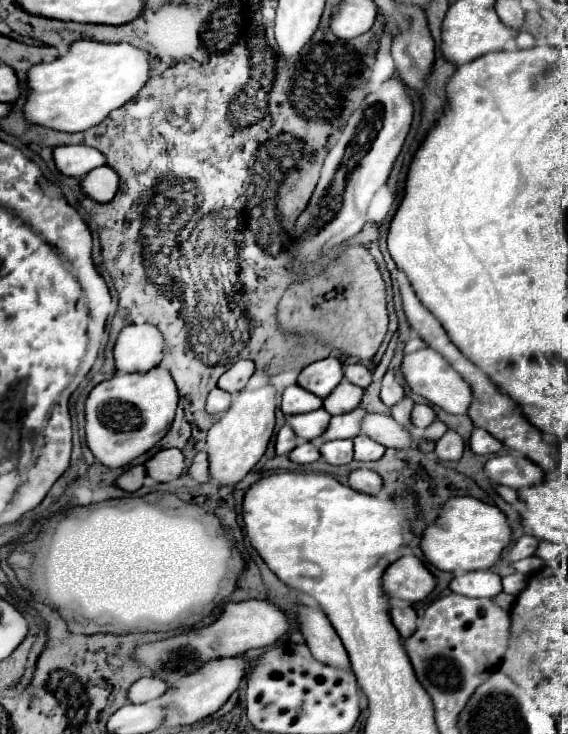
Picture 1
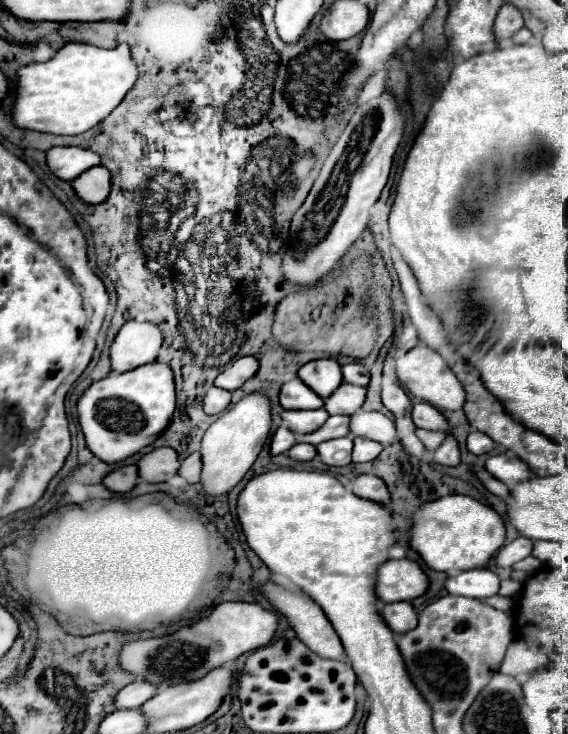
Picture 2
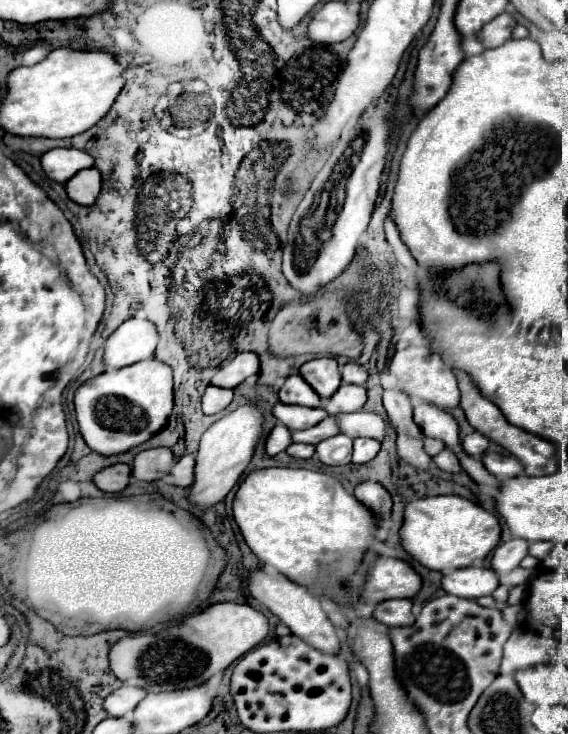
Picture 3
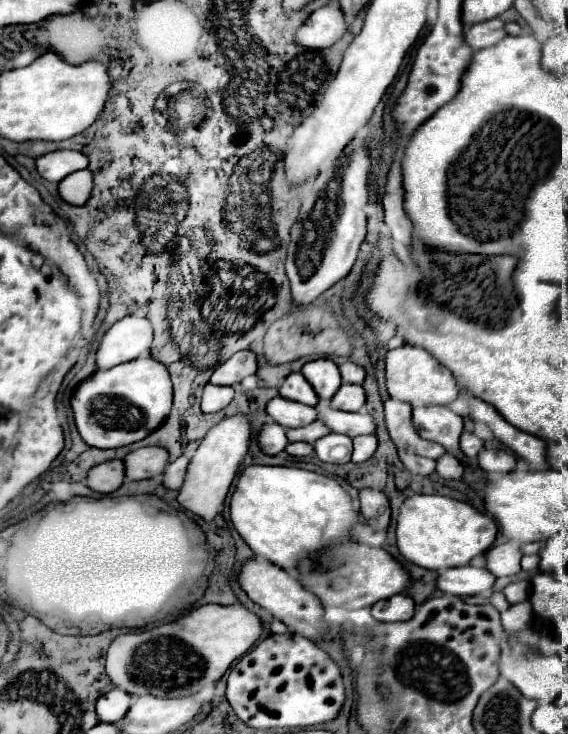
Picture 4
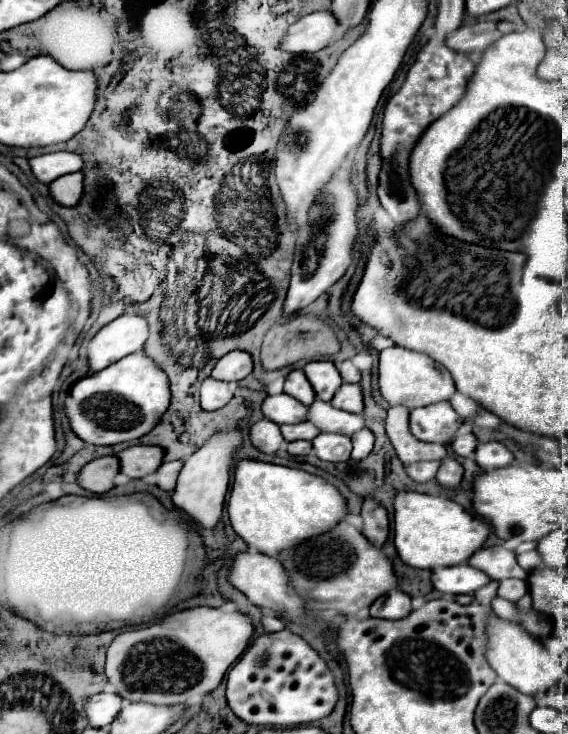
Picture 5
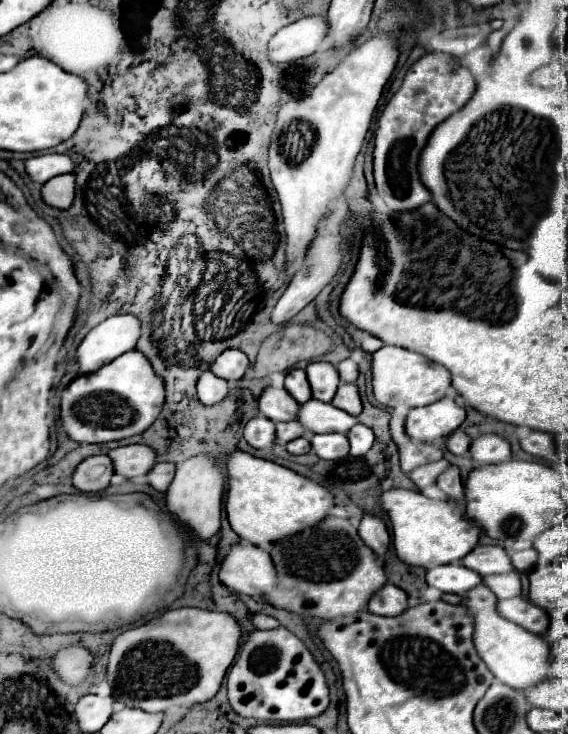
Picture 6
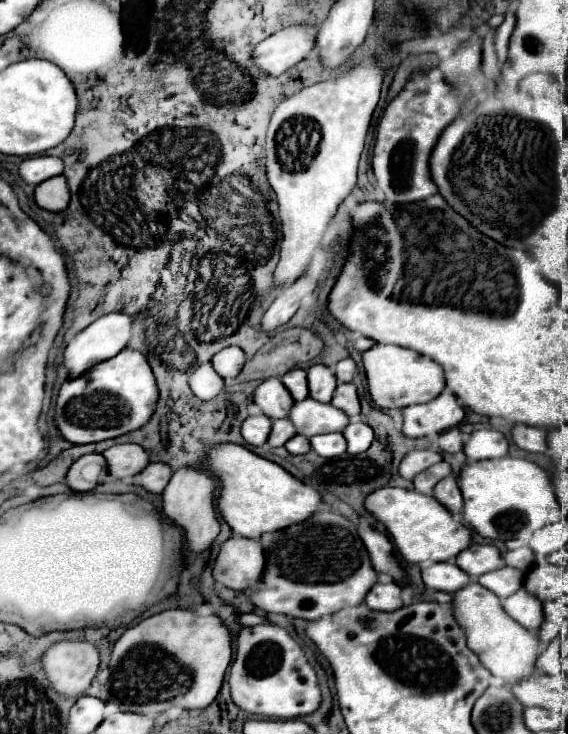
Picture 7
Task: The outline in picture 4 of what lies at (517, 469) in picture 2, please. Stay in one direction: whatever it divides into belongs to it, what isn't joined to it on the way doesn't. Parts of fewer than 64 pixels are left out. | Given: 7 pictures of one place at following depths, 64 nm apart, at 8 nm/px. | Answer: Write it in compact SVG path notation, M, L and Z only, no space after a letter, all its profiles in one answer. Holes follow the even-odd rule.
M484 448L478 456L478 466L488 474L504 474L516 468L516 460L514 454L502 448Z

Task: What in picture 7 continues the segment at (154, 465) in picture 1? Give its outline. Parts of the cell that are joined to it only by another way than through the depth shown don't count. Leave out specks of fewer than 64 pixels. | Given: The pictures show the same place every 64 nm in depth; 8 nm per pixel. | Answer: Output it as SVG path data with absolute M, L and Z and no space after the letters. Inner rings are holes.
M114 444L102 454L108 464L108 474L114 478L132 478L150 462L146 450L138 444Z

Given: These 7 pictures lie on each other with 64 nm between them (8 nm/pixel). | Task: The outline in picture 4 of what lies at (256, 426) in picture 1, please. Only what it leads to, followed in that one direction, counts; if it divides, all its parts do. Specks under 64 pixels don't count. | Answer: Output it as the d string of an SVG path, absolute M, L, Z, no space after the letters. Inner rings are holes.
M242 414L232 416L232 418L216 424L206 434L206 438L198 446L196 454L190 458L188 472L184 476L184 484L178 494L180 506L184 506L186 510L190 510L196 516L204 518L206 522L210 522L220 512L224 498L228 494L228 488L230 488L238 468L242 466L244 456L248 454L248 442L250 442L250 420L246 416L242 416Z

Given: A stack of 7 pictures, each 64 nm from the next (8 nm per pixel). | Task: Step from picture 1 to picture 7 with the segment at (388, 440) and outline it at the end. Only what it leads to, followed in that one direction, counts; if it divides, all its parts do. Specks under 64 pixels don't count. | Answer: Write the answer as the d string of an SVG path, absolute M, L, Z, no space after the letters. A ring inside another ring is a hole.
M312 398L294 402L288 414L296 432L310 438L324 432L342 432L350 422L344 412L332 408L332 404L320 404Z

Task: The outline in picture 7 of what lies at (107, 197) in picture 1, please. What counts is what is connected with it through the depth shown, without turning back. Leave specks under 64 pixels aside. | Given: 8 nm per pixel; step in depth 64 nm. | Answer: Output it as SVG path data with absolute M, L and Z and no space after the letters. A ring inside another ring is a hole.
M56 176L56 178L48 178L42 184L38 184L34 188L34 202L42 210L62 212L70 202L66 178L64 176Z

